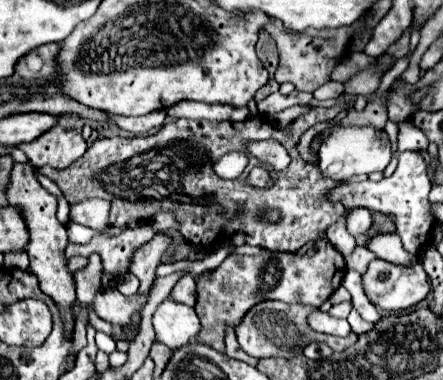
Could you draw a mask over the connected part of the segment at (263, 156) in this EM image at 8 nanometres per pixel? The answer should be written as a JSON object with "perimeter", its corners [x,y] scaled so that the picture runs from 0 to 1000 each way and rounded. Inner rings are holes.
{"perimeter":[[[596,368],[578,379],[560,379],[560,400],[587,421],[591,437],[609,437],[619,447],[641,447],[655,432],[655,411],[646,389],[623,368]]]}

